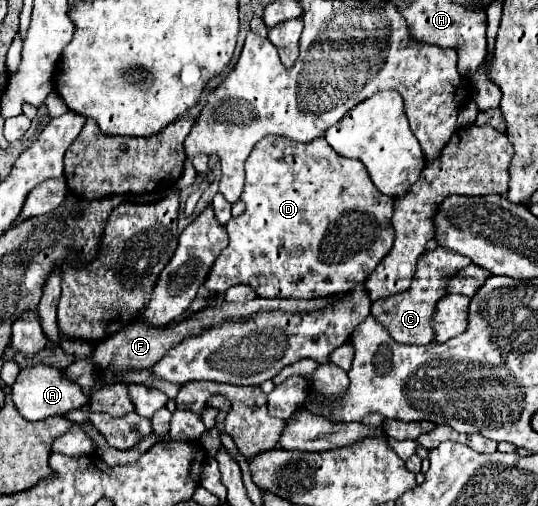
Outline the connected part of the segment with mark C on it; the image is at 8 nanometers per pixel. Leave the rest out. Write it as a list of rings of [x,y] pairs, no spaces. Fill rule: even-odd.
[[[433,246],[425,254],[419,256],[417,260],[417,272],[413,276],[411,288],[387,298],[379,298],[377,302],[371,304],[371,314],[375,316],[377,322],[381,322],[393,340],[401,344],[417,344],[425,346],[433,342],[433,326],[431,326],[431,316],[433,308],[437,306],[437,300],[447,294],[447,280],[449,276],[455,276],[459,270],[467,268],[471,260],[467,256],[457,256],[457,252],[449,252],[447,248]]]

